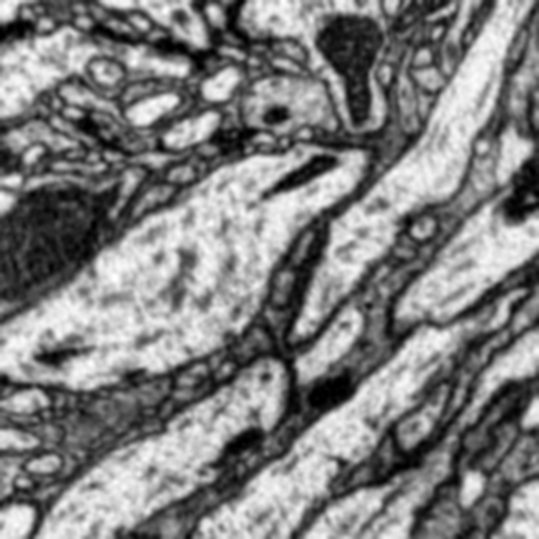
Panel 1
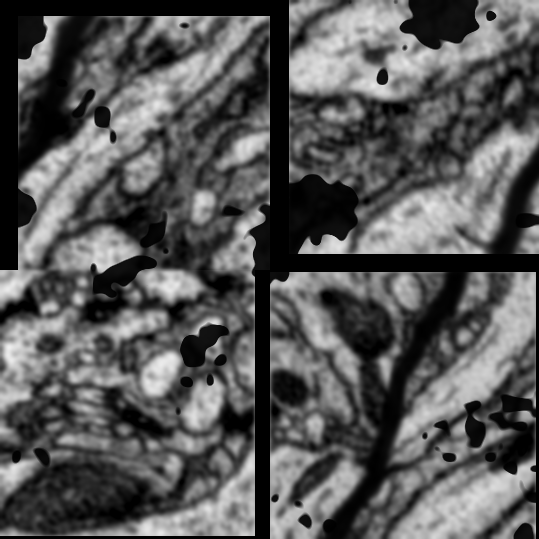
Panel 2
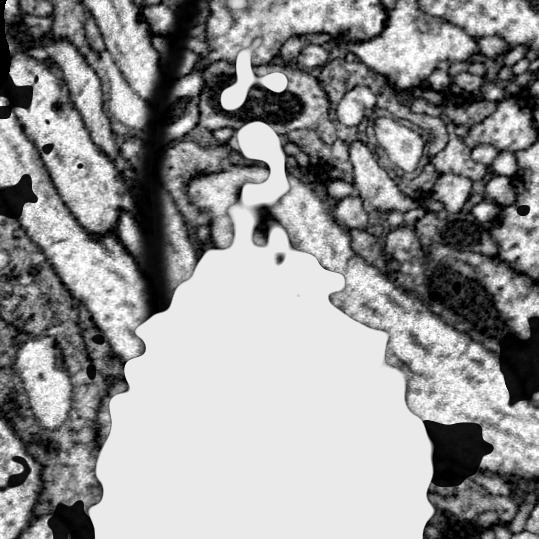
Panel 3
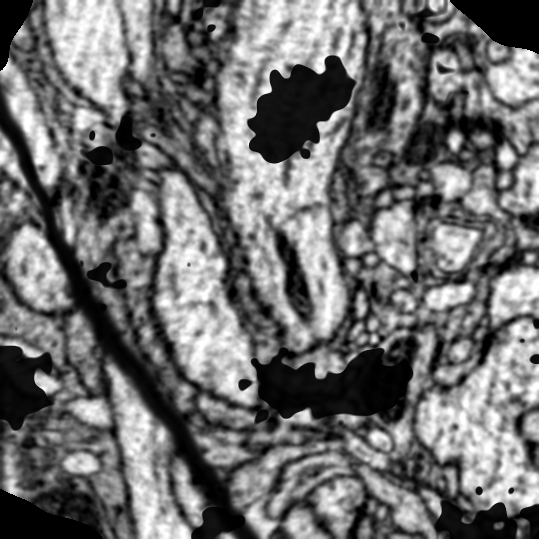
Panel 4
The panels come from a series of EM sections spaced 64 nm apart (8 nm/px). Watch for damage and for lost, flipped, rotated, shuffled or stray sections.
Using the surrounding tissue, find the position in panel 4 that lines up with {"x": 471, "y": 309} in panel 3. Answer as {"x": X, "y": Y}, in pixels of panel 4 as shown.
{"x": 379, "y": 91}

